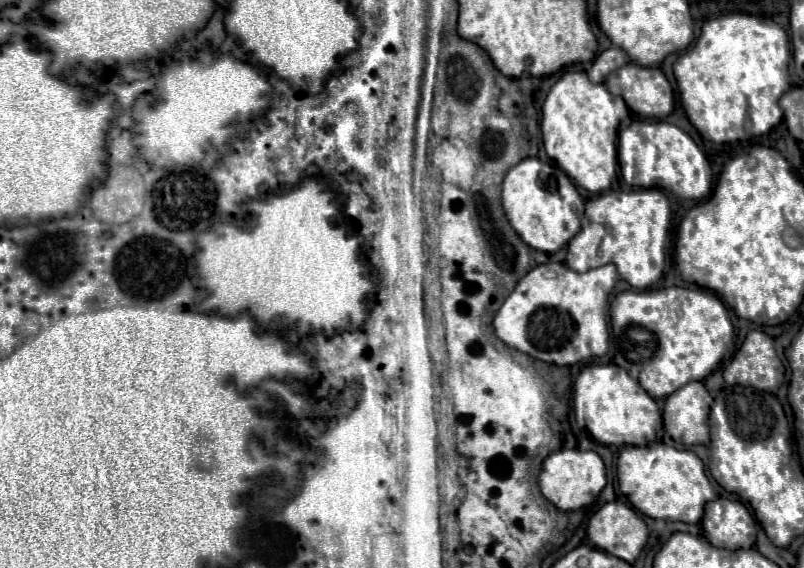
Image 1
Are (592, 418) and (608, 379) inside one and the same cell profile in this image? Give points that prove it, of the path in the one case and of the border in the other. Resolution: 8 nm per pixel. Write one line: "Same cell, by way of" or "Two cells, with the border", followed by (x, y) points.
Same cell, by way of (591, 406)

